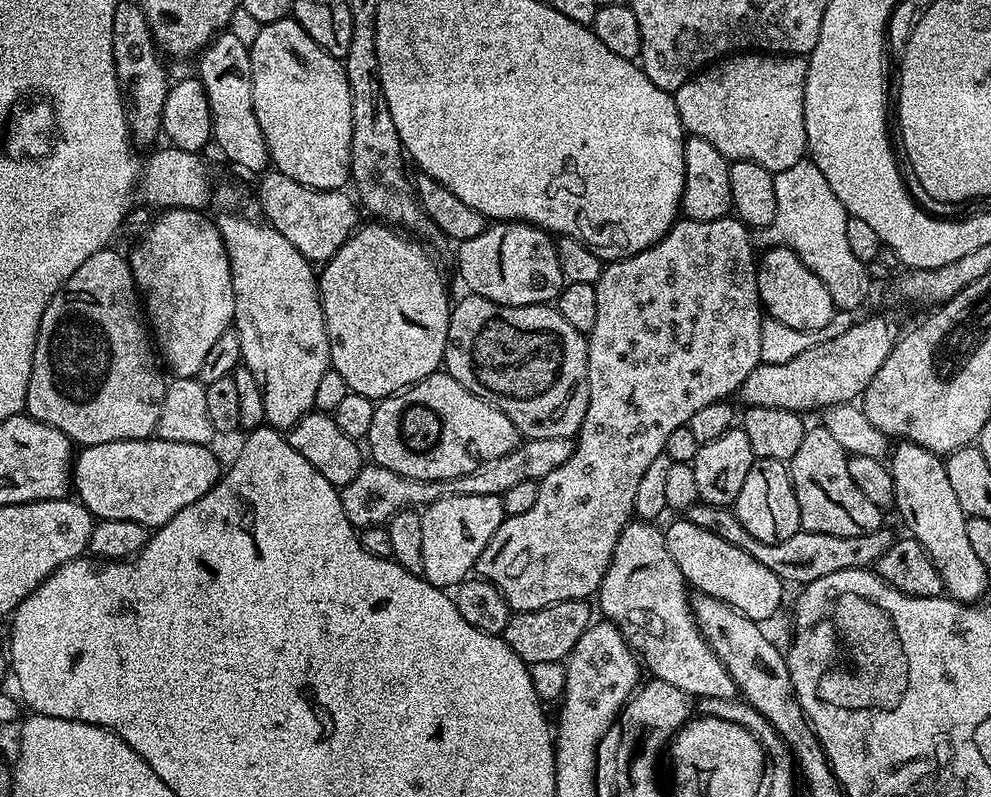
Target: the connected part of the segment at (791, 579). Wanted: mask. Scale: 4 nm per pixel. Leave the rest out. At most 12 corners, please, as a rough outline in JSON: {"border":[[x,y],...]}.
{"border":[[697,502],[686,518],[738,546],[785,585],[871,569],[894,536],[798,531],[762,542],[731,507]]}

